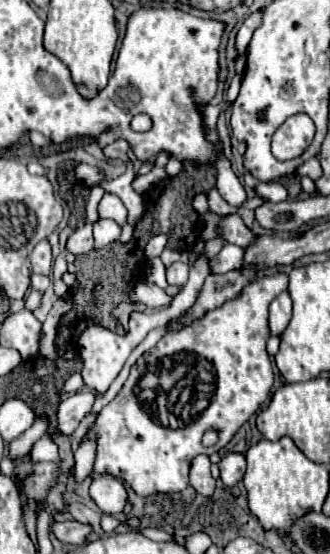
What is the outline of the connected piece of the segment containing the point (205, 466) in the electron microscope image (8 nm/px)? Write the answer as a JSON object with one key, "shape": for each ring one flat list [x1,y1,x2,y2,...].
{"shape":[[197,456,197,458,193,460,191,474,189,474,191,486,193,486,199,494,203,494,203,496,211,496,211,494,215,492,215,480,211,478,209,468,211,468,209,458,207,458,207,456]]}

